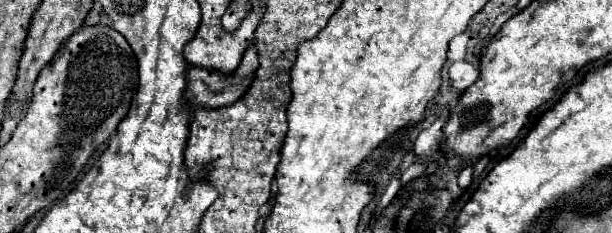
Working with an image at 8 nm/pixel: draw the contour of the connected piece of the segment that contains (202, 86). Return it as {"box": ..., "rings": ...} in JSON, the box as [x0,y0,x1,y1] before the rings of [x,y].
{"box":[185,47,259,109],"rings":[[[249,47],[239,67],[231,75],[219,73],[215,69],[191,67],[187,73],[187,79],[189,79],[187,91],[185,91],[187,101],[201,107],[209,107],[209,109],[235,103],[247,91],[249,83],[255,77],[255,69],[259,67],[257,57],[259,55],[253,51],[253,47]]]}

